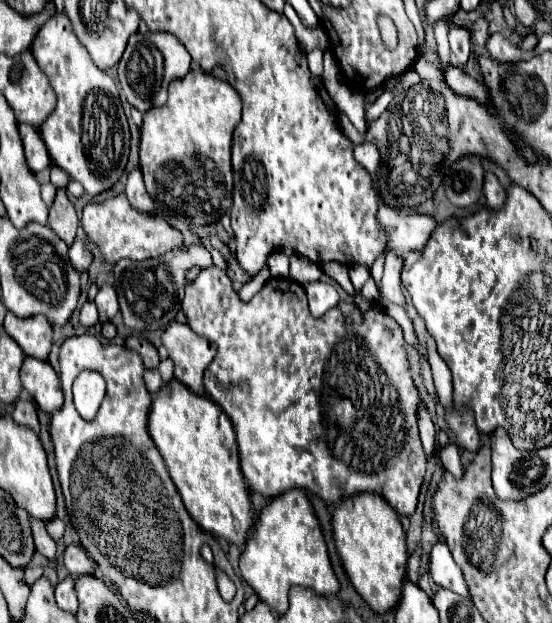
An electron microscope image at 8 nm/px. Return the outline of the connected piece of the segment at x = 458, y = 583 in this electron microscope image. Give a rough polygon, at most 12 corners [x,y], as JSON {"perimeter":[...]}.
{"perimeter":[[443,540],[431,548],[427,572],[437,586],[467,594],[461,568]]}

